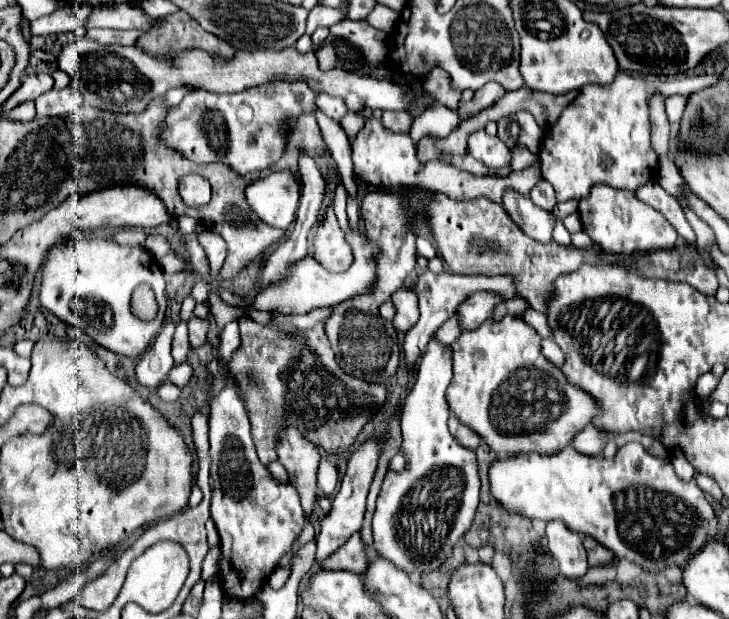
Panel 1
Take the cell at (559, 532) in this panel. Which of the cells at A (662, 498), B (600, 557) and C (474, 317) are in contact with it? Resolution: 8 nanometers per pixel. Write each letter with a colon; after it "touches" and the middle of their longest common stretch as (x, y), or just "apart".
A: touches (567, 525)
B: touches (585, 551)
C: apart

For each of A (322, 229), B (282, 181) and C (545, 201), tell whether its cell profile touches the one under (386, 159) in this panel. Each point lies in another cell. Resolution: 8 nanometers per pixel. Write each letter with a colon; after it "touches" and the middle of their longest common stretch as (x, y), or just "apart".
A: apart
B: apart
C: touches (534, 185)

